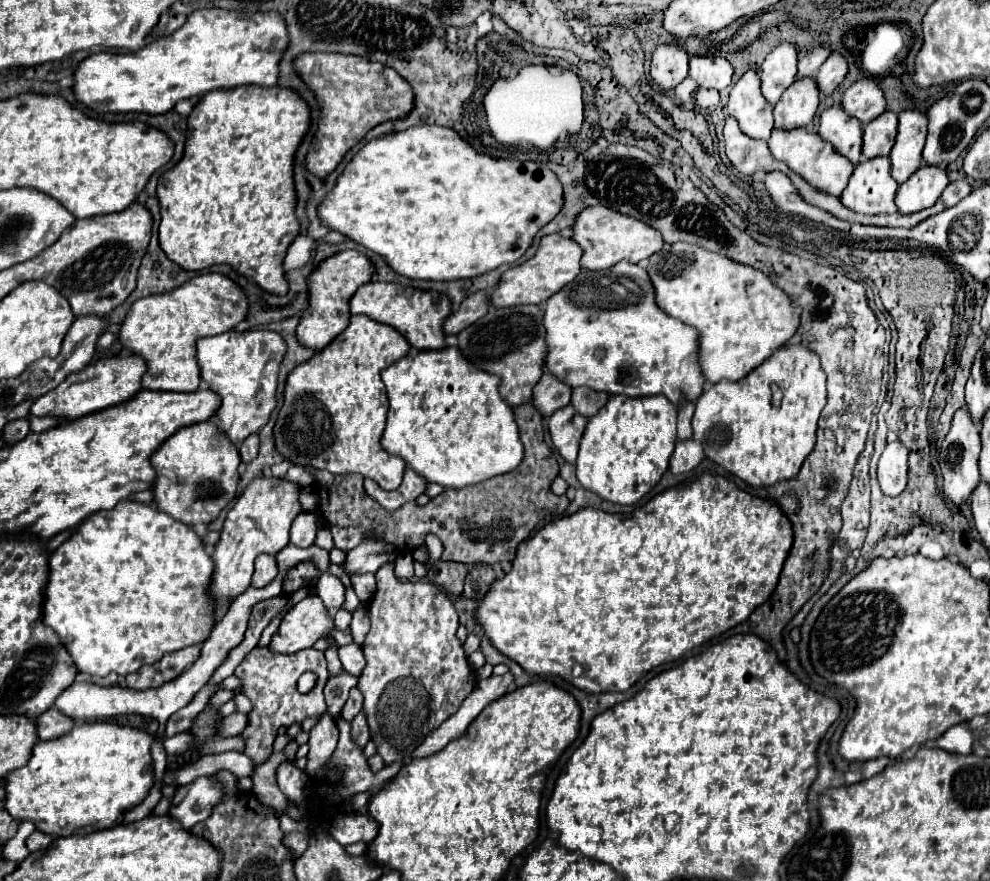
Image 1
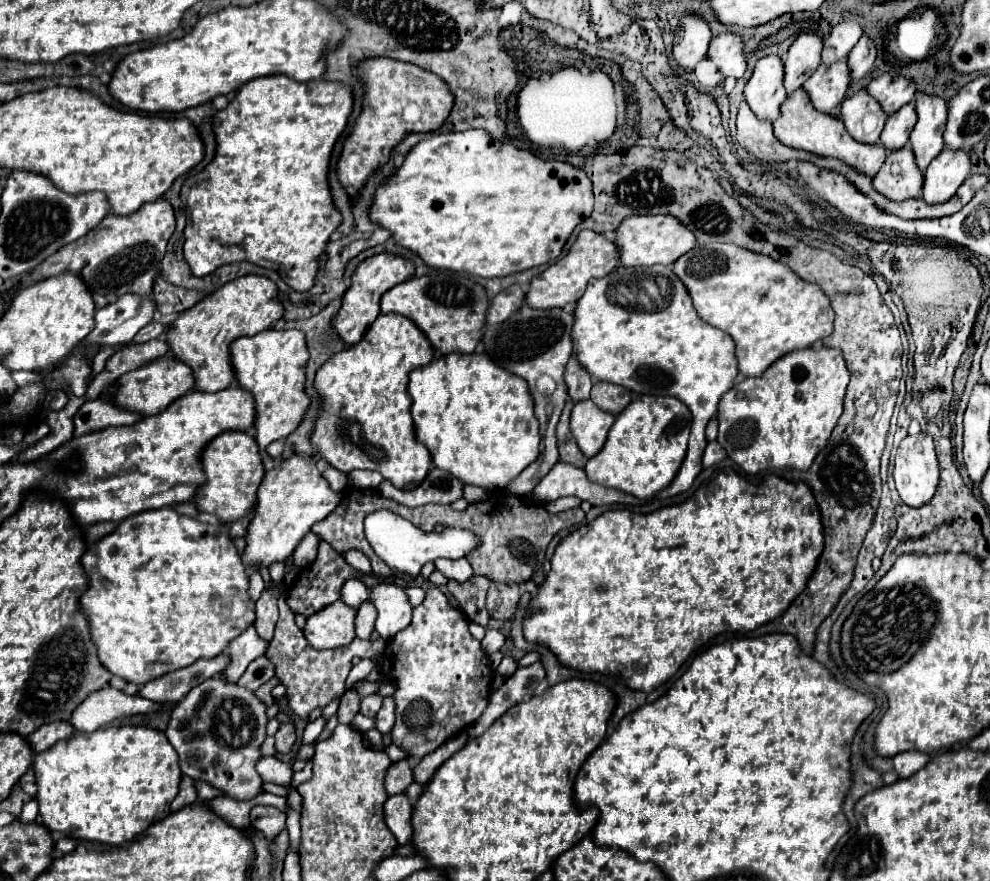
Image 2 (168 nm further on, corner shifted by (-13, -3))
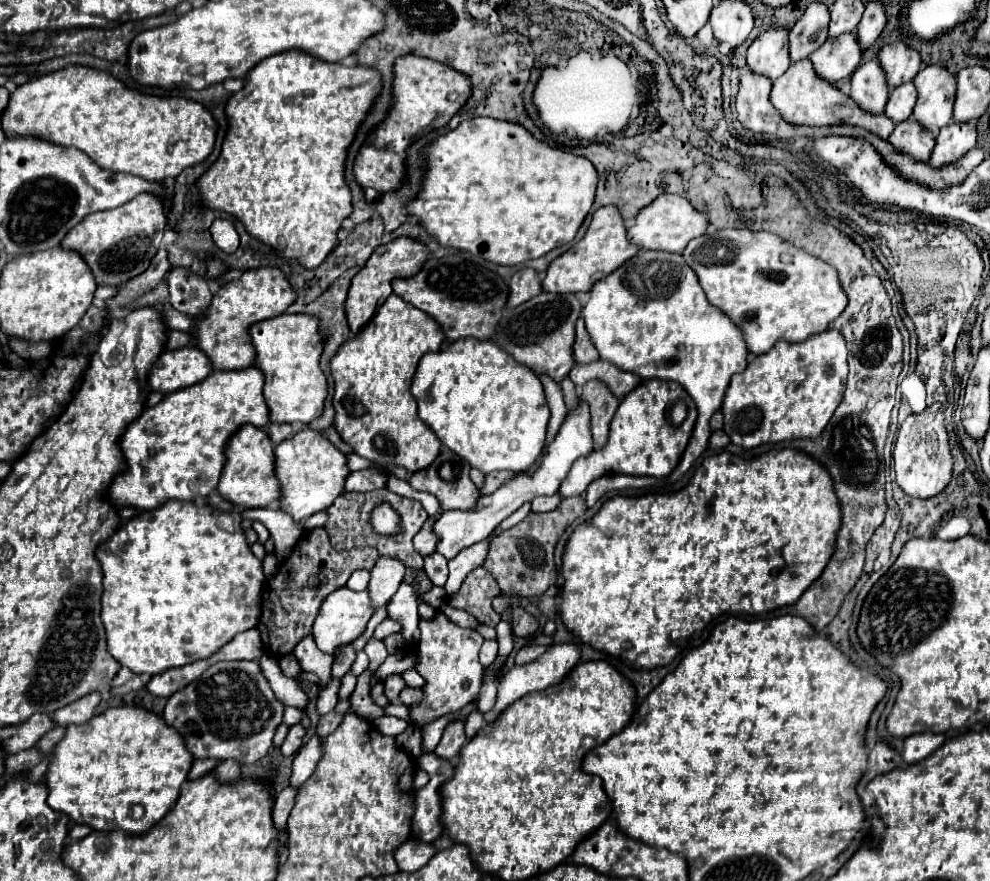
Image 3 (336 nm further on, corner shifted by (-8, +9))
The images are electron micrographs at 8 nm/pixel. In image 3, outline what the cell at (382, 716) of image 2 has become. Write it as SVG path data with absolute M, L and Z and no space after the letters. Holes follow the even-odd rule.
M388 675L386 677L386 681L384 681L384 691L386 691L386 697L394 703L394 701L398 701L398 695L400 695L400 691L406 687L406 683L404 683L404 679L402 679L402 675Z

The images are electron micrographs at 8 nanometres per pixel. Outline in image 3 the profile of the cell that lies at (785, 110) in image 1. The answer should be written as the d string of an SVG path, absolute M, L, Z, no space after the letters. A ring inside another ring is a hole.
M844 33L838 37L828 37L828 41L810 55L818 75L830 83L836 83L856 71L860 65L862 47L858 35Z

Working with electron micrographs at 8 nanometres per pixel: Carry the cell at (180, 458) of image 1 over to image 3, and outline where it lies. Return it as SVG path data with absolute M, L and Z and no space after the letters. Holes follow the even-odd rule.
M244 425L226 445L226 467L222 471L218 491L238 509L268 507L280 499L278 495L282 493L282 487L274 475L274 447L264 429Z

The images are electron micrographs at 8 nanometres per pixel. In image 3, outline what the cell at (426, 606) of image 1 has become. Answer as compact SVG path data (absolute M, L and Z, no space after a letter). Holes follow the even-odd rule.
M438 613L434 621L420 621L420 631L422 637L416 647L416 653L420 655L420 663L416 665L416 671L426 679L426 685L422 687L424 701L420 705L410 707L416 727L422 727L446 713L460 711L480 691L484 677L484 667L478 661L478 653L484 639L478 631L458 627L442 613ZM436 701L444 701L444 707L434 707Z

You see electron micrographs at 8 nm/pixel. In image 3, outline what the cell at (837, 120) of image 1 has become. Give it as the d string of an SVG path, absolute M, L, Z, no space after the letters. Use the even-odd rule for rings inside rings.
M878 59L862 63L852 75L850 97L870 113L882 113L888 101L888 83Z

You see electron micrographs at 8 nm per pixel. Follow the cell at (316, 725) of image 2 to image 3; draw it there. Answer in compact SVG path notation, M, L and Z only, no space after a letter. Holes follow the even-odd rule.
M330 677L330 681L322 687L320 697L318 697L318 713L320 713L320 715L326 715L326 713L330 713L330 711L336 707L340 685L342 685L342 679Z

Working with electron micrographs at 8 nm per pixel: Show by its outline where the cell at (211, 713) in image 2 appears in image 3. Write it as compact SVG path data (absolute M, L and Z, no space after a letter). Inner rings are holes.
M218 661L210 665L196 681L192 681L188 687L168 699L164 707L164 721L182 733L190 753L196 759L212 757L218 761L236 759L240 763L254 763L268 753L272 737L282 723L284 709L286 705L278 701L272 693L270 683L262 675L258 661Z

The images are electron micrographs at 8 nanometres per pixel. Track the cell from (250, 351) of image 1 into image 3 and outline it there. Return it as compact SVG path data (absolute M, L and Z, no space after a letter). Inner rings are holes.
M284 313L280 317L258 321L250 327L250 337L256 347L256 365L266 375L264 397L270 409L272 423L308 425L324 411L328 397L328 381L320 369L324 337L318 331L320 319L308 313Z

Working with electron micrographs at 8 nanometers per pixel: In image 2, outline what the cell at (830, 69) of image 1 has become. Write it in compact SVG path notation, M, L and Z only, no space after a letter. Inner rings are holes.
M863 35L859 39L859 43L853 47L851 55L847 57L851 81L859 81L869 73L873 61L875 61L875 55L877 55L875 53L875 43L867 35Z

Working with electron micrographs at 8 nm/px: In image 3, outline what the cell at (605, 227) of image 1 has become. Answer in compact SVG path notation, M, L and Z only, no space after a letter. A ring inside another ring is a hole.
M660 195L650 207L644 207L634 225L628 227L628 237L632 243L636 243L642 249L660 249L660 251L674 251L682 253L684 247L690 243L690 239L704 235L708 229L708 215L702 211L696 211L688 199L680 195Z

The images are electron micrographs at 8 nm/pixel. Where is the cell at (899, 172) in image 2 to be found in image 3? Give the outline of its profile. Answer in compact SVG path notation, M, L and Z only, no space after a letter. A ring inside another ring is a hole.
M912 117L898 123L894 133L888 139L890 139L890 143L894 143L894 147L898 147L898 151L908 153L914 159L926 159L926 161L930 159L932 149L936 145L934 133L928 131L926 127L922 127Z

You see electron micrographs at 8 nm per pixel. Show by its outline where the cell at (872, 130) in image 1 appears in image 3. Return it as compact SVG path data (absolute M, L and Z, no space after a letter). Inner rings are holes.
M902 83L902 87L894 87L890 91L890 99L886 103L886 115L894 119L894 123L906 121L912 115L916 103L916 87L914 83Z

